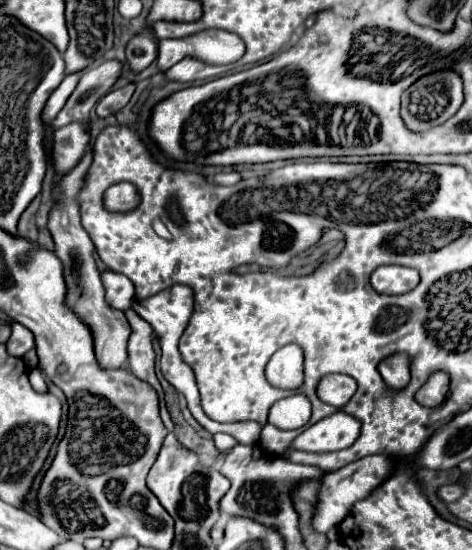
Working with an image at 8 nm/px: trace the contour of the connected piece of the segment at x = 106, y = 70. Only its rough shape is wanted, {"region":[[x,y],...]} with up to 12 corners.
{"region":[[111,59],[83,73],[53,127],[87,123],[123,69]]}

